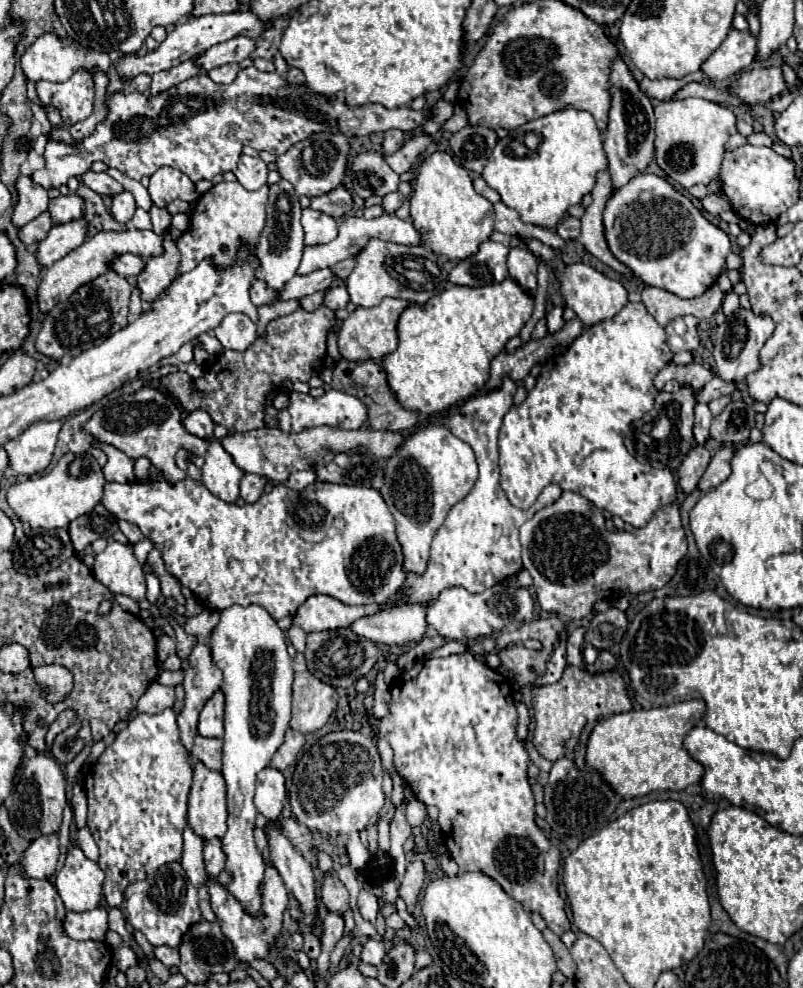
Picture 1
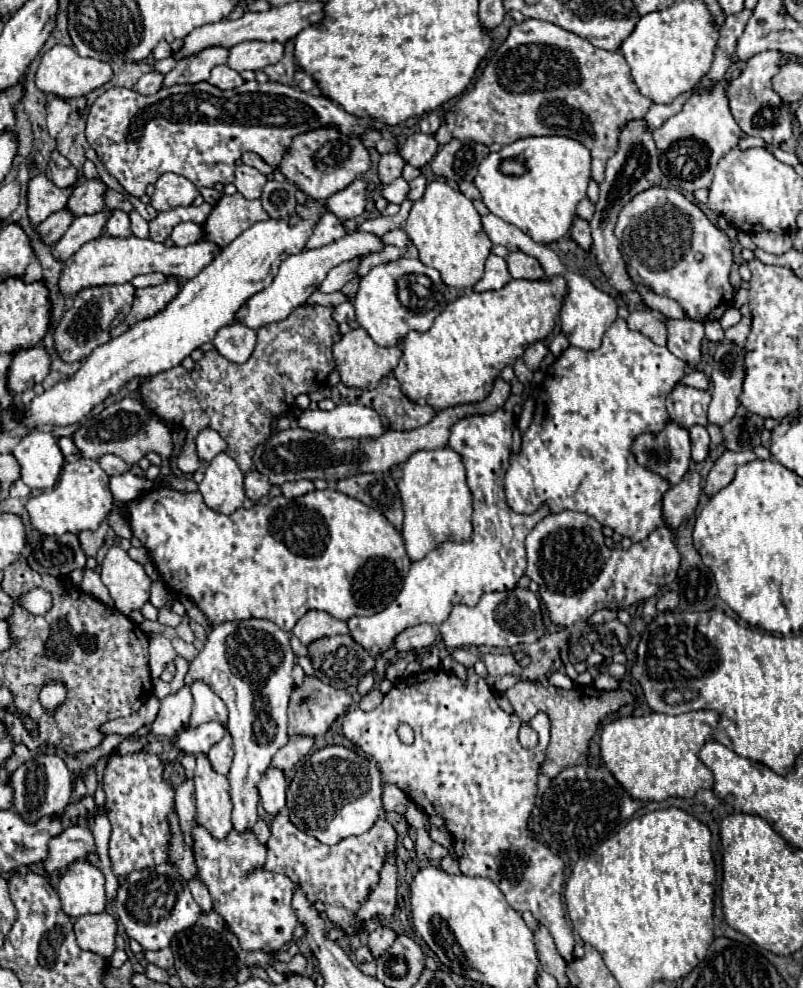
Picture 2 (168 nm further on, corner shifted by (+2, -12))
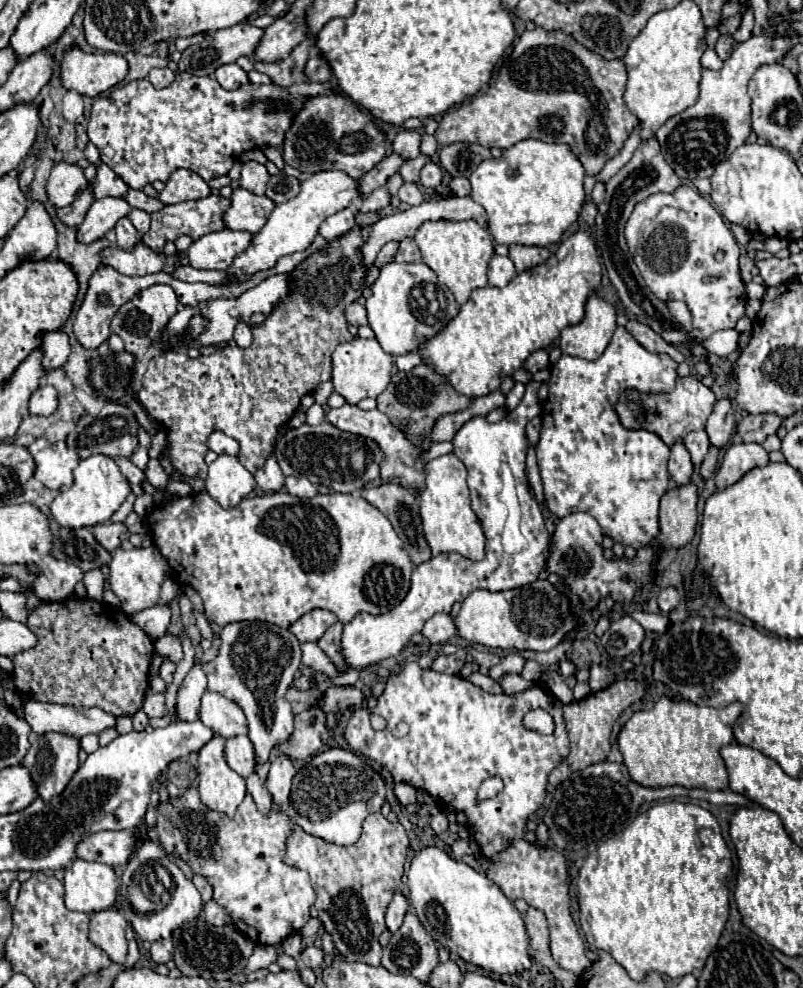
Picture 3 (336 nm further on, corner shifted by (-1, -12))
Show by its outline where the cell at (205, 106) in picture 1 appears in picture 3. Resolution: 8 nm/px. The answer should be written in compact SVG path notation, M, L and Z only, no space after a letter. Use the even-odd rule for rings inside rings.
M180 72L168 88L158 90L144 78L112 88L108 94L100 96L92 106L87 135L89 141L98 146L100 160L108 164L118 176L122 176L130 188L142 190L150 182L166 182L178 168L188 168L210 182L210 178L214 176L228 174L242 152L264 146L282 146L284 132L286 128L290 128L292 118L302 108L302 104L302 98L290 96L276 84L262 86L248 82L242 88L224 90L216 78ZM106 148L112 148L114 154L106 156Z

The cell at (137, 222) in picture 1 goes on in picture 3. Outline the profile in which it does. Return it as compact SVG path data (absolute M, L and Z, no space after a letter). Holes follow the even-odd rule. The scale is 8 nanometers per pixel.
M134 208L134 210L128 214L128 218L132 220L134 228L136 228L138 232L142 232L142 234L150 228L150 214L148 214L148 212L144 212L144 210Z

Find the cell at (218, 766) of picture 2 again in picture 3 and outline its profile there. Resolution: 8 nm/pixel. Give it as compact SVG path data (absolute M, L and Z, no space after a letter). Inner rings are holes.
M236 736L226 742L226 762L230 768L234 768L240 776L248 778L256 772L256 760L254 760L254 746L248 736Z

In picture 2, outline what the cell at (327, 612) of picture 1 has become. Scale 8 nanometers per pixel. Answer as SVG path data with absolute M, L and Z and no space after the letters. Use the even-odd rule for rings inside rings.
M309 610L291 630L305 646L309 646L313 640L327 638L327 636L337 636L337 634L349 634L347 622L341 622L333 618L327 612L321 610Z

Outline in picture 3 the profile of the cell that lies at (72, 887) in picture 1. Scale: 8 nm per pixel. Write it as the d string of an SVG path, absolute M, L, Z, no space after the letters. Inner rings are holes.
M78 858L70 868L66 868L64 888L66 908L94 914L114 906L118 894L118 878L112 866Z

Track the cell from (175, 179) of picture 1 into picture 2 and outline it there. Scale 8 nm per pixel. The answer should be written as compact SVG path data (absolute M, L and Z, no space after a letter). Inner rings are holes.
M163 174L155 182L155 194L151 196L151 206L155 210L173 210L177 206L191 206L199 196L197 188L179 174Z

